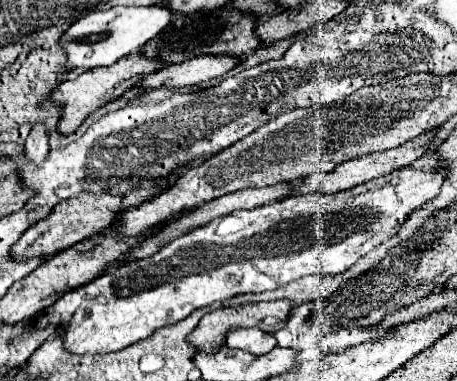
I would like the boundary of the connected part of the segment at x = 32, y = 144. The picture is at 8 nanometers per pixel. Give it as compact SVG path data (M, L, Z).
M39 124L31 130L31 134L27 136L27 142L25 142L25 158L29 162L33 162L33 166L41 166L45 156L49 154L49 144L47 144L47 134L45 134L45 128Z

